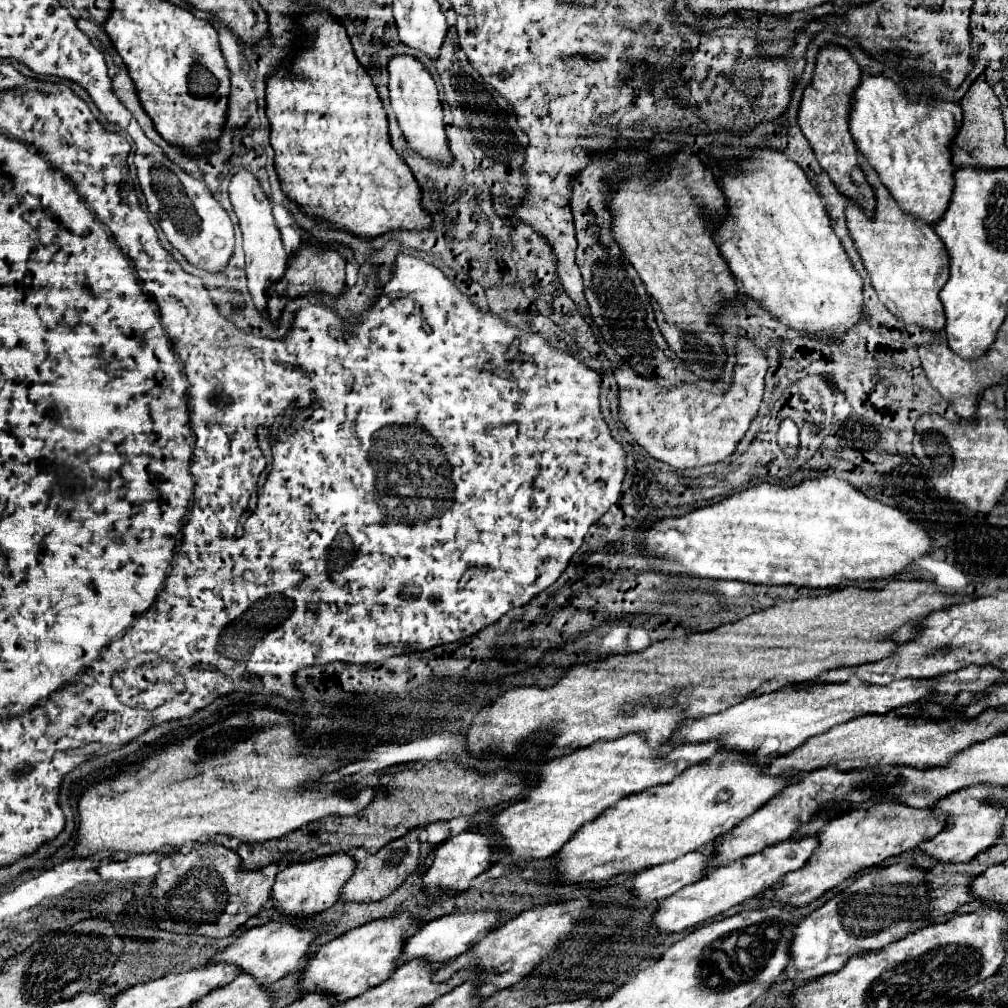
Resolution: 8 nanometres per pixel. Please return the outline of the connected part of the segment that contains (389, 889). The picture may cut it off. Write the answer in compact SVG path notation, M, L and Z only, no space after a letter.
M408 832L408 836L392 840L388 846L384 846L380 852L376 854L368 854L366 850L354 850L350 852L354 862L356 862L356 870L352 874L352 878L346 882L346 886L342 888L342 900L344 902L380 902L386 896L390 896L398 886L402 886L402 882L414 874L420 866L420 852L418 852L418 838L416 832Z

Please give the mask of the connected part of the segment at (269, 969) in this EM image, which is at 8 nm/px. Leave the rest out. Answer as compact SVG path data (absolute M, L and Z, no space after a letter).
M266 922L264 926L256 926L256 928L242 932L228 948L214 954L210 958L210 962L224 962L224 964L240 966L242 972L252 974L252 978L256 978L256 982L260 982L262 986L272 984L276 980L284 978L286 974L300 972L306 966L306 950L318 934L320 934L320 928L300 930L300 928L286 924L286 922L282 922L282 924L280 922Z

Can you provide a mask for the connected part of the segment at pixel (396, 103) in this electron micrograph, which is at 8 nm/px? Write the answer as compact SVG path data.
M394 56L388 64L388 72L390 72L390 106L398 118L406 142L422 158L436 162L440 166L452 166L454 156L448 148L438 88L428 70L412 56Z

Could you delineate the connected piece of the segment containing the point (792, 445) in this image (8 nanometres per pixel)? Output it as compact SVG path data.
M784 420L780 424L780 430L778 430L778 444L780 448L784 450L784 454L792 460L798 456L798 446L800 446L800 440L798 440L798 428L792 420Z

